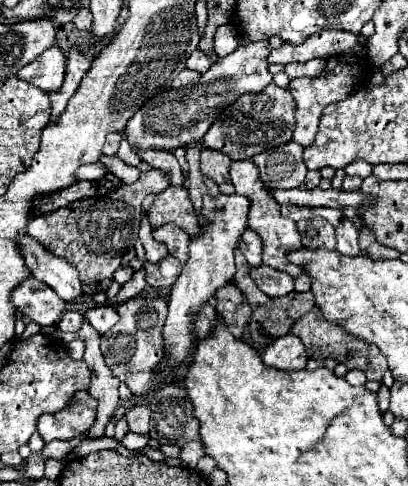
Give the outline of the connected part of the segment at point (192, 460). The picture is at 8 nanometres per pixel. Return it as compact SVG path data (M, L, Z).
M200 439L190 441L188 445L184 445L182 455L180 455L182 465L184 465L184 467L188 467L188 469L194 469L200 457L204 457L204 445L202 445L202 441L200 441Z

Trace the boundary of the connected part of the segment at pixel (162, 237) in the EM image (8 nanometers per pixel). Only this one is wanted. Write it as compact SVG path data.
M162 225L160 229L154 229L152 235L154 235L156 241L164 243L168 247L168 253L174 255L180 263L186 261L186 257L188 257L188 245L190 245L188 233L184 233L176 225Z

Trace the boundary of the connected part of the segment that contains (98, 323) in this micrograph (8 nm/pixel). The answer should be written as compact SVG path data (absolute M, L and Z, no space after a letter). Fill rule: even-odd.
M102 305L102 307L94 307L88 309L84 313L84 317L90 321L90 325L98 331L98 333L106 333L116 321L118 321L118 313L112 305Z

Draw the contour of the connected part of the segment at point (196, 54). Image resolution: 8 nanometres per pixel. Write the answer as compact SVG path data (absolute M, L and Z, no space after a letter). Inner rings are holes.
M198 49L192 51L190 57L188 57L188 61L186 61L186 67L194 69L198 73L206 73L210 69L210 65L212 65L212 61L202 51L198 51Z

